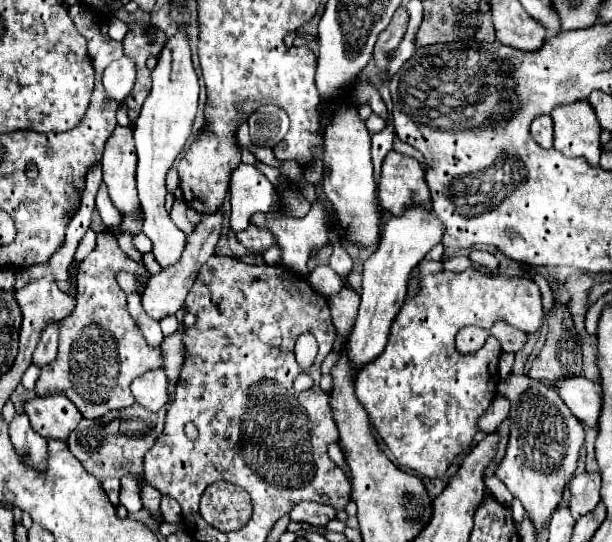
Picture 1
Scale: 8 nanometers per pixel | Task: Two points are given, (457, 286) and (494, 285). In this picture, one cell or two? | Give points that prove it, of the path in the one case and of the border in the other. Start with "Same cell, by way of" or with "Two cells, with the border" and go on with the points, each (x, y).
Same cell, by way of (476, 292)

